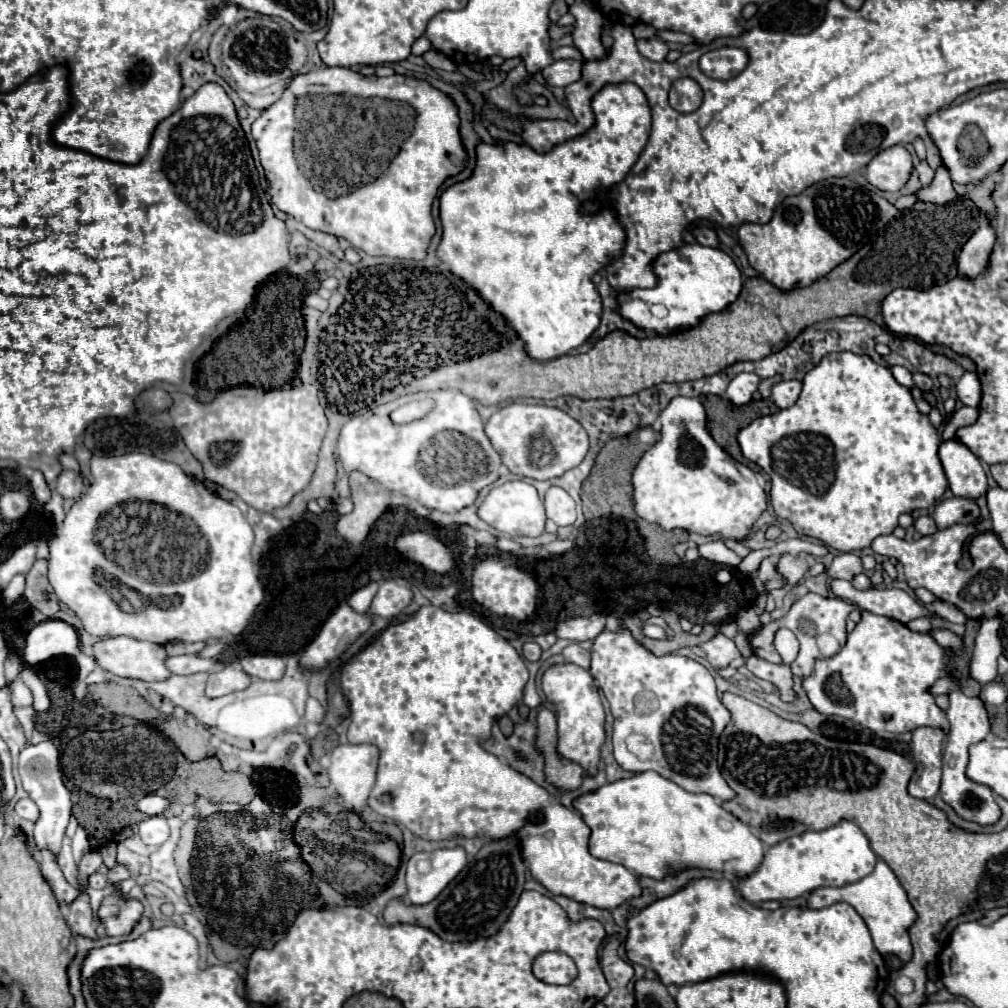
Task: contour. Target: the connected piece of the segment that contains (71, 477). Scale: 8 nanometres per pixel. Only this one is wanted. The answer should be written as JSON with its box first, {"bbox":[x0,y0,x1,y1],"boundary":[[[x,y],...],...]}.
{"bbox":[56,470,84,498],"boundary":[[[62,470],[62,474],[56,480],[56,490],[62,498],[80,498],[84,492],[84,480],[80,472]]]}

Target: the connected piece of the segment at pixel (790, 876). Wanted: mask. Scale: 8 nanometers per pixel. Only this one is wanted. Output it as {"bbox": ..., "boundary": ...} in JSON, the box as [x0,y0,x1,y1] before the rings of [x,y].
{"bbox":[736,820,878,904],"boundary":[[[842,820],[840,824],[822,832],[804,832],[770,846],[756,872],[736,878],[736,890],[752,904],[768,900],[792,900],[822,886],[844,886],[856,882],[874,870],[876,860],[878,856],[870,848],[862,830],[856,824]]]}

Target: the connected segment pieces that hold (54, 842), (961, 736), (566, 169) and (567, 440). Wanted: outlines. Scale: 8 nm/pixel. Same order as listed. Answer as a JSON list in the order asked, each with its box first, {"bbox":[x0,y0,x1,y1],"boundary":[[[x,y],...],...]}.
[{"bbox":[18,738,72,854],"boundary":[[[46,738],[38,744],[26,746],[20,754],[18,770],[20,770],[24,790],[40,808],[40,818],[38,818],[36,828],[34,828],[36,850],[32,850],[32,852],[38,852],[42,848],[50,848],[50,850],[54,850],[54,854],[58,854],[68,820],[72,816],[72,800],[70,800],[70,792],[66,790],[66,786],[62,784],[62,778],[60,778],[60,750],[58,750],[56,740]]]},{"bbox":[940,690,1002,826],"boundary":[[[954,690],[954,692],[950,692],[950,708],[946,710],[946,714],[950,720],[950,732],[948,732],[948,740],[946,740],[946,748],[944,748],[944,756],[942,756],[944,770],[942,770],[940,796],[948,806],[954,808],[954,812],[962,820],[976,822],[980,826],[992,826],[1002,816],[1002,810],[994,798],[994,792],[988,786],[980,786],[980,784],[968,780],[964,774],[966,764],[968,764],[968,746],[984,740],[990,732],[990,722],[988,722],[984,704],[980,702],[980,698],[972,698],[960,690]]]},{"bbox":[438,82,652,360],"boundary":[[[620,82],[620,84],[606,84],[604,88],[600,88],[596,92],[596,96],[592,98],[592,112],[594,112],[594,126],[590,130],[586,130],[584,134],[566,140],[562,144],[556,144],[550,152],[536,152],[532,150],[528,144],[516,144],[516,142],[496,142],[496,144],[486,144],[480,142],[476,146],[476,168],[472,172],[472,176],[468,180],[462,180],[458,184],[452,184],[450,188],[446,188],[440,196],[440,220],[444,226],[444,234],[442,234],[442,242],[438,246],[438,258],[442,262],[446,262],[450,266],[450,270],[464,278],[470,286],[476,286],[476,290],[480,290],[480,294],[484,294],[484,298],[488,298],[488,302],[492,302],[492,306],[496,306],[496,310],[500,310],[500,314],[508,320],[510,326],[514,326],[514,330],[522,336],[524,344],[526,344],[526,352],[536,358],[536,360],[548,360],[550,352],[562,352],[568,354],[570,350],[582,346],[592,332],[598,328],[600,324],[600,312],[602,312],[602,304],[600,304],[600,294],[596,290],[596,284],[592,282],[592,276],[608,266],[612,260],[616,260],[622,250],[624,250],[624,242],[626,242],[626,230],[618,220],[618,212],[610,206],[600,206],[600,210],[586,214],[580,208],[588,202],[594,200],[596,196],[600,196],[600,192],[610,192],[616,184],[620,184],[628,170],[632,168],[632,164],[636,162],[636,158],[640,156],[640,152],[646,146],[648,134],[650,134],[650,126],[652,126],[652,112],[648,106],[648,100],[644,96],[644,92],[632,84],[632,82]]]},{"bbox":[484,402,588,480],"boundary":[[[512,402],[496,410],[484,426],[486,436],[498,450],[502,464],[516,476],[550,480],[576,468],[588,452],[588,434],[578,420],[556,406]]]}]

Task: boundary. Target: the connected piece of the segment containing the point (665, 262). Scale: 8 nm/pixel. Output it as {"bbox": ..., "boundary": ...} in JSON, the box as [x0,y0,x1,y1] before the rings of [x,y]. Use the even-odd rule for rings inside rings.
{"bbox":[620,244,742,334],"boundary":[[[684,244],[678,250],[664,252],[656,258],[654,270],[660,278],[658,286],[652,290],[634,290],[628,294],[620,294],[620,314],[632,320],[636,326],[652,330],[654,334],[668,334],[678,328],[690,328],[698,324],[706,314],[722,312],[730,306],[740,290],[742,290],[742,274],[736,268],[734,260],[718,248],[702,246],[702,244]],[[652,306],[666,306],[668,314],[658,318],[652,314]]]}

